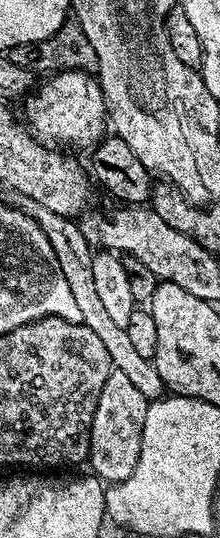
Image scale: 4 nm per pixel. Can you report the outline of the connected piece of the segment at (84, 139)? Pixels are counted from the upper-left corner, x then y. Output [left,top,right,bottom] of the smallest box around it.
[23,72,110,149]

